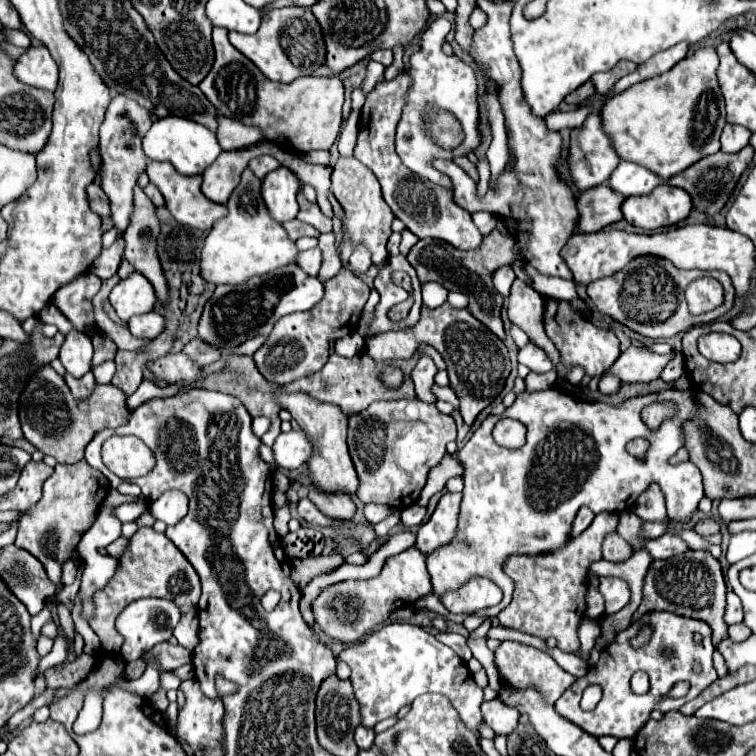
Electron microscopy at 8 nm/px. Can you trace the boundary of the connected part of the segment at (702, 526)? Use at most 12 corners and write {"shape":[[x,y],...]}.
{"shape":[[714,519],[696,523],[694,531],[706,537],[718,533]]}

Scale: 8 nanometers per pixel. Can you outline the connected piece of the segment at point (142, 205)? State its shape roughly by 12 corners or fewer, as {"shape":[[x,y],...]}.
{"shape":[[134,187],[134,215],[124,233],[124,259],[166,301],[156,255],[160,223],[146,193]]}

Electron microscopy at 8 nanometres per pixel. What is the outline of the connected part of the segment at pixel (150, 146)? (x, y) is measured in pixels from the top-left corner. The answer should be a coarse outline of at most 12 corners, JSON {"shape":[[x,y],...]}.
{"shape":[[182,117],[152,123],[144,153],[200,175],[222,153],[214,133]]}

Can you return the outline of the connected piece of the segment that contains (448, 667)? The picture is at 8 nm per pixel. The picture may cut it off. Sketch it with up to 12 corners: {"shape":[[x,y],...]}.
{"shape":[[388,623],[338,659],[361,724],[422,693],[450,699],[480,735],[482,689],[422,627]]}

